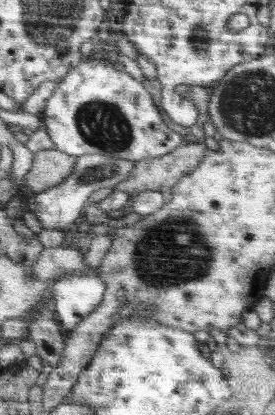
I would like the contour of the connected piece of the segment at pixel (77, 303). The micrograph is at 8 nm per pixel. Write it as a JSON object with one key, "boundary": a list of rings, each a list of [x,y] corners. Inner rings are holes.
{"boundary":[[[92,274],[88,276],[67,276],[59,280],[52,296],[56,300],[56,310],[66,332],[73,332],[82,321],[86,320],[89,315],[92,315],[94,311],[98,310],[100,305],[105,301],[107,292],[107,284],[100,277]]]}

